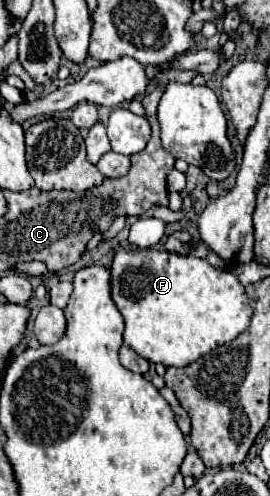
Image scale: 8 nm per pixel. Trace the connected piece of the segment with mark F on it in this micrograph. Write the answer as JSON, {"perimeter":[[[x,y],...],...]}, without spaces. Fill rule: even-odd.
{"perimeter":[[[123,245],[119,251],[115,251],[109,273],[113,303],[125,319],[125,345],[151,363],[163,363],[165,367],[185,367],[197,361],[201,355],[207,355],[209,351],[235,339],[249,327],[253,317],[245,285],[231,271],[215,269],[205,259],[185,257],[153,247],[139,249]]]}

